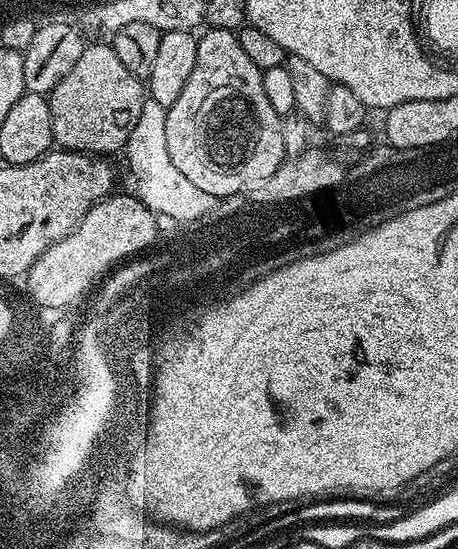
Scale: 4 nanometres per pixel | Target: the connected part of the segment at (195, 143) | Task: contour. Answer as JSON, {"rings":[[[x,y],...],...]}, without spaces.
{"rings":[[[206,28],[204,32],[197,37],[191,79],[187,79],[179,99],[175,99],[175,103],[165,110],[167,152],[171,154],[171,163],[175,163],[185,178],[207,195],[243,192],[253,187],[257,178],[279,168],[278,158],[284,148],[283,117],[275,111],[275,107],[271,107],[263,92],[263,71],[243,51],[238,34],[232,29]]]}

